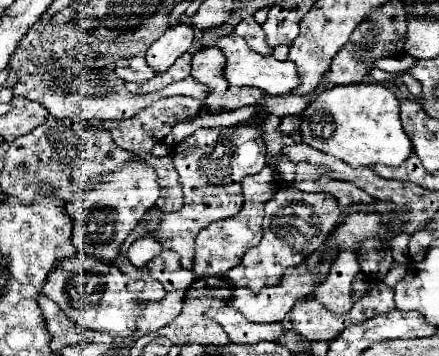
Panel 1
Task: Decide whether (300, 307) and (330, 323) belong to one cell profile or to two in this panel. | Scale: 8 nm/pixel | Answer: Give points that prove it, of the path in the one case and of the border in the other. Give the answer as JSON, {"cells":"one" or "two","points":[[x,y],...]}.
{"cells":"one","points":[[316,309]]}

